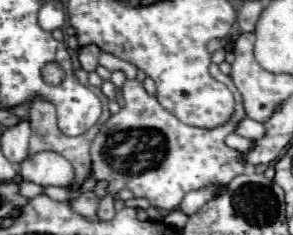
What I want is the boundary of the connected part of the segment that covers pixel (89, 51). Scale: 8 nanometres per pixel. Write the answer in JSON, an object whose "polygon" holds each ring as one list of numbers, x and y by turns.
{"polygon":[[84,46,84,48,78,50,78,60,80,60,80,64,82,64,82,68,86,72,94,72,96,70,98,56,100,56,98,46]]}

